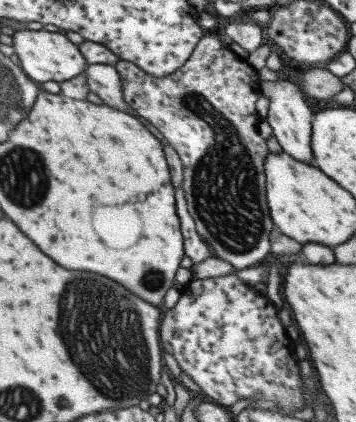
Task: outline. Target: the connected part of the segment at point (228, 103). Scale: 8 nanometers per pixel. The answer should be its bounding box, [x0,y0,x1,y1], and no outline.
[113,34,274,270]

